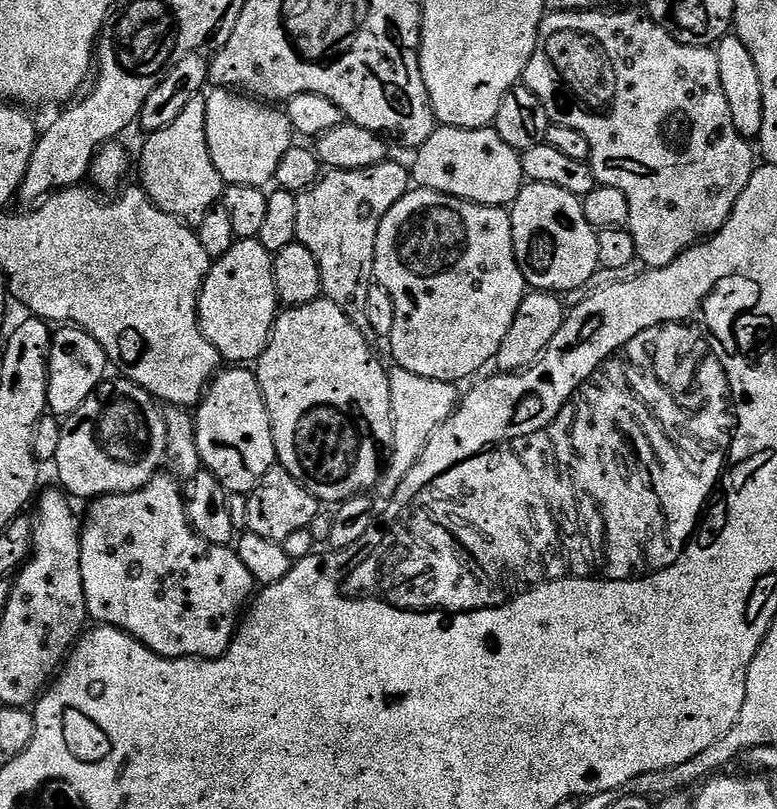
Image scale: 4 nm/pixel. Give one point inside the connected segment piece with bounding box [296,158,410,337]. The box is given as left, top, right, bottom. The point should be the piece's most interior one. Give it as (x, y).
(338, 217)

